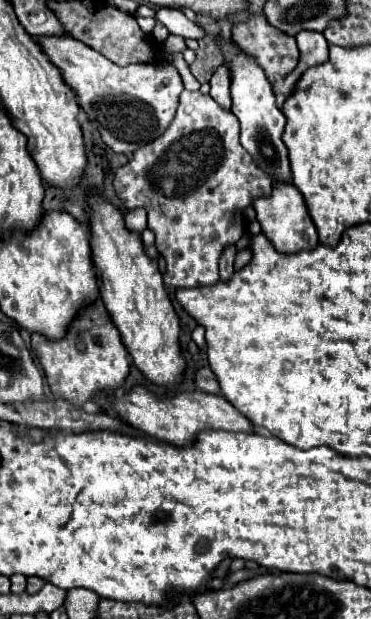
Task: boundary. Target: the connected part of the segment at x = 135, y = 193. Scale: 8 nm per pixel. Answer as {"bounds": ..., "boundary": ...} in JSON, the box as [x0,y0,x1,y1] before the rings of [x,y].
{"bounds":[113,91,273,289],"boundary":[[[183,91],[173,123],[155,141],[137,149],[129,163],[117,169],[113,185],[117,197],[127,209],[143,207],[147,211],[149,229],[155,233],[157,251],[165,259],[163,281],[167,287],[181,289],[215,285],[219,281],[217,263],[223,249],[231,243],[237,243],[245,233],[243,209],[251,205],[253,197],[269,195],[273,189],[273,179],[263,173],[263,169],[259,169],[251,155],[241,147],[239,121],[235,121],[231,111],[219,107],[211,95]]]}

